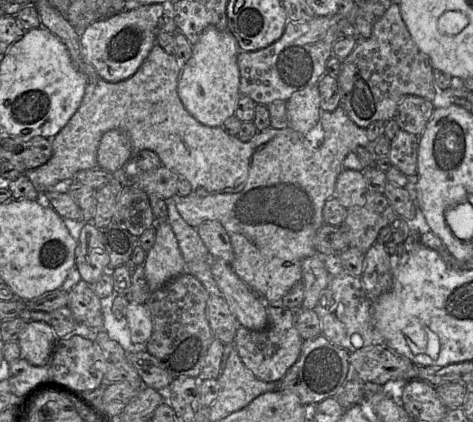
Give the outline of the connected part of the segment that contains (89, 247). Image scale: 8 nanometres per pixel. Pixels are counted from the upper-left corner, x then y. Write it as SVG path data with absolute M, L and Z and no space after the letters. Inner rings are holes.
M85 222L81 228L75 251L75 267L81 279L94 284L107 271L108 253L100 229L92 222Z

